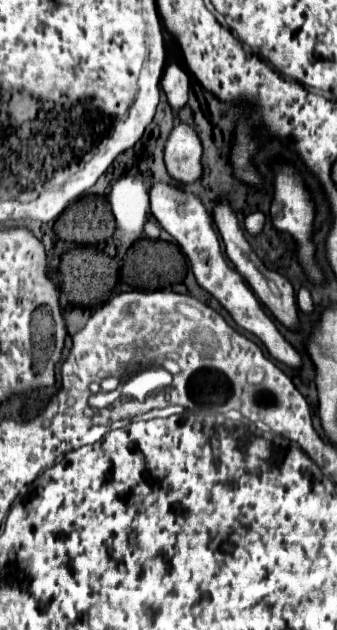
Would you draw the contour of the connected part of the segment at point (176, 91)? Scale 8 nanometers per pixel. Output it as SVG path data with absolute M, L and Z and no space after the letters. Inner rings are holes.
M170 64L166 68L164 78L162 78L162 90L164 90L164 94L168 98L168 104L174 112L184 108L184 104L188 102L190 82L188 82L186 72L178 64Z

